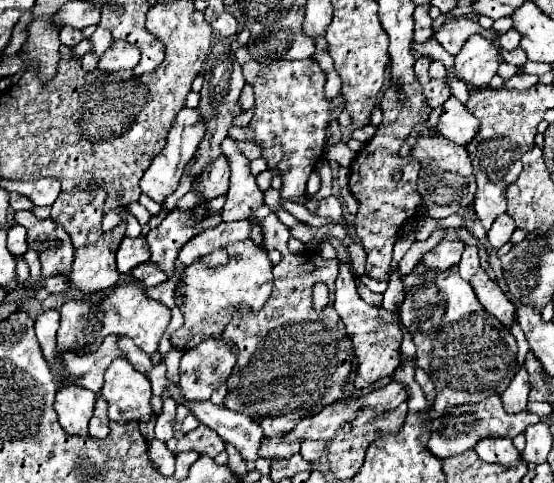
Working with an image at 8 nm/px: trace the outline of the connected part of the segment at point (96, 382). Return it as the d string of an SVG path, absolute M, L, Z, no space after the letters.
M108 336L100 350L92 354L60 354L64 360L64 372L72 378L72 384L80 384L88 390L100 392L104 384L104 372L114 358L124 358L124 352L118 348L118 336Z

